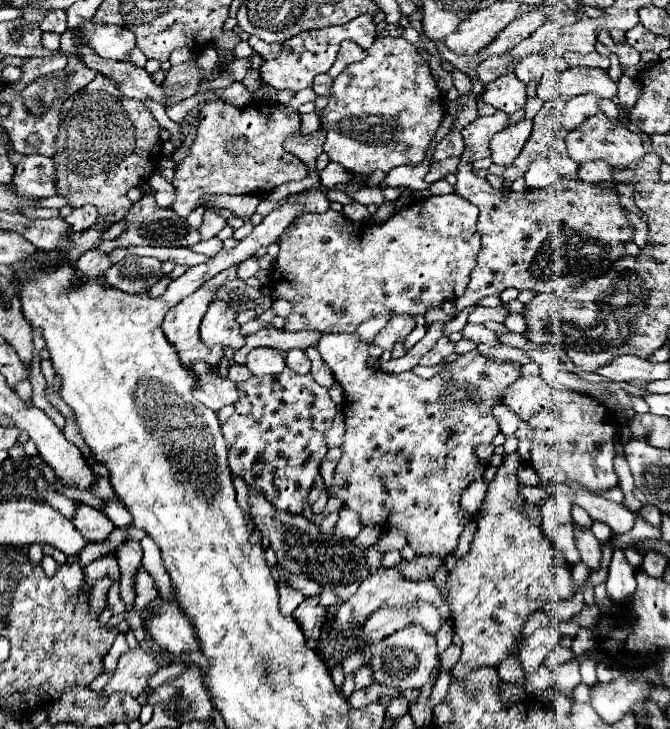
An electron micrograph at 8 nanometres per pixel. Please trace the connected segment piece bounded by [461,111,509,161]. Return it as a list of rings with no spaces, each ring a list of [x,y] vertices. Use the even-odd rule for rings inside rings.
[[[497,111],[491,117],[477,117],[473,123],[469,123],[461,131],[465,145],[471,149],[471,161],[477,161],[477,159],[483,159],[483,157],[491,157],[489,141],[491,141],[491,137],[495,133],[505,129],[507,119],[509,119],[509,115]]]

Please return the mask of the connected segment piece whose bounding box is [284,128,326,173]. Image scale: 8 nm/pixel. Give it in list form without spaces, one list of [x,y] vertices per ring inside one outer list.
[[[319,128],[308,136],[288,138],[284,142],[284,149],[300,158],[304,163],[309,163],[309,173],[313,173],[316,158],[323,152],[322,146],[325,138],[325,133]]]

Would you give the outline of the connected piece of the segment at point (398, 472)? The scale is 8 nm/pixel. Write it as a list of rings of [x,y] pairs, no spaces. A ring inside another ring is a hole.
[[[351,333],[323,334],[321,343],[317,345],[321,357],[323,357],[325,363],[333,369],[333,375],[335,375],[337,383],[341,383],[341,387],[343,387],[343,391],[345,391],[345,395],[347,395],[347,399],[345,399],[345,403],[343,403],[343,415],[345,415],[345,441],[343,441],[343,445],[341,445],[343,455],[341,455],[341,459],[339,459],[337,467],[335,467],[335,481],[333,481],[333,487],[331,487],[331,491],[333,491],[331,495],[333,495],[333,497],[339,497],[347,509],[355,511],[355,513],[361,517],[361,525],[363,525],[363,527],[375,525],[375,527],[385,527],[385,531],[395,527],[397,531],[401,531],[401,533],[407,537],[407,543],[411,545],[411,549],[413,549],[417,555],[437,555],[437,557],[441,557],[441,559],[445,559],[447,555],[451,555],[451,553],[457,549],[459,535],[463,533],[465,525],[471,521],[471,515],[465,513],[465,511],[461,509],[461,505],[459,505],[461,493],[463,493],[473,481],[477,481],[477,479],[483,475],[483,471],[485,471],[485,465],[483,465],[483,463],[479,461],[479,457],[475,455],[475,447],[481,445],[481,443],[493,443],[493,437],[499,433],[499,425],[497,425],[497,419],[493,417],[491,409],[493,409],[493,405],[497,405],[497,403],[503,399],[507,387],[509,387],[513,381],[519,379],[519,375],[521,375],[521,365],[519,365],[519,363],[509,363],[509,361],[495,361],[495,359],[491,359],[491,357],[481,355],[477,349],[473,349],[473,351],[469,351],[469,353],[459,355],[457,361],[449,363],[447,369],[441,371],[441,373],[445,373],[445,377],[435,375],[435,377],[431,377],[431,379],[421,379],[421,377],[417,377],[417,375],[411,373],[411,371],[405,371],[405,373],[397,373],[397,375],[395,375],[395,373],[385,373],[385,371],[381,371],[381,369],[369,367],[369,365],[367,365],[367,347],[369,347],[367,343],[359,341],[359,339],[357,339],[355,335],[351,335]]]

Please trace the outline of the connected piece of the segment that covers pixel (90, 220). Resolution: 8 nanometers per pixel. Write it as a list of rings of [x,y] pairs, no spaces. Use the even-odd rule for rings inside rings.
[[[85,205],[85,207],[81,207],[81,209],[75,209],[75,211],[65,219],[65,223],[69,225],[71,231],[85,231],[85,229],[89,229],[95,221],[97,221],[97,209],[95,209],[95,207],[89,207],[89,205]]]

